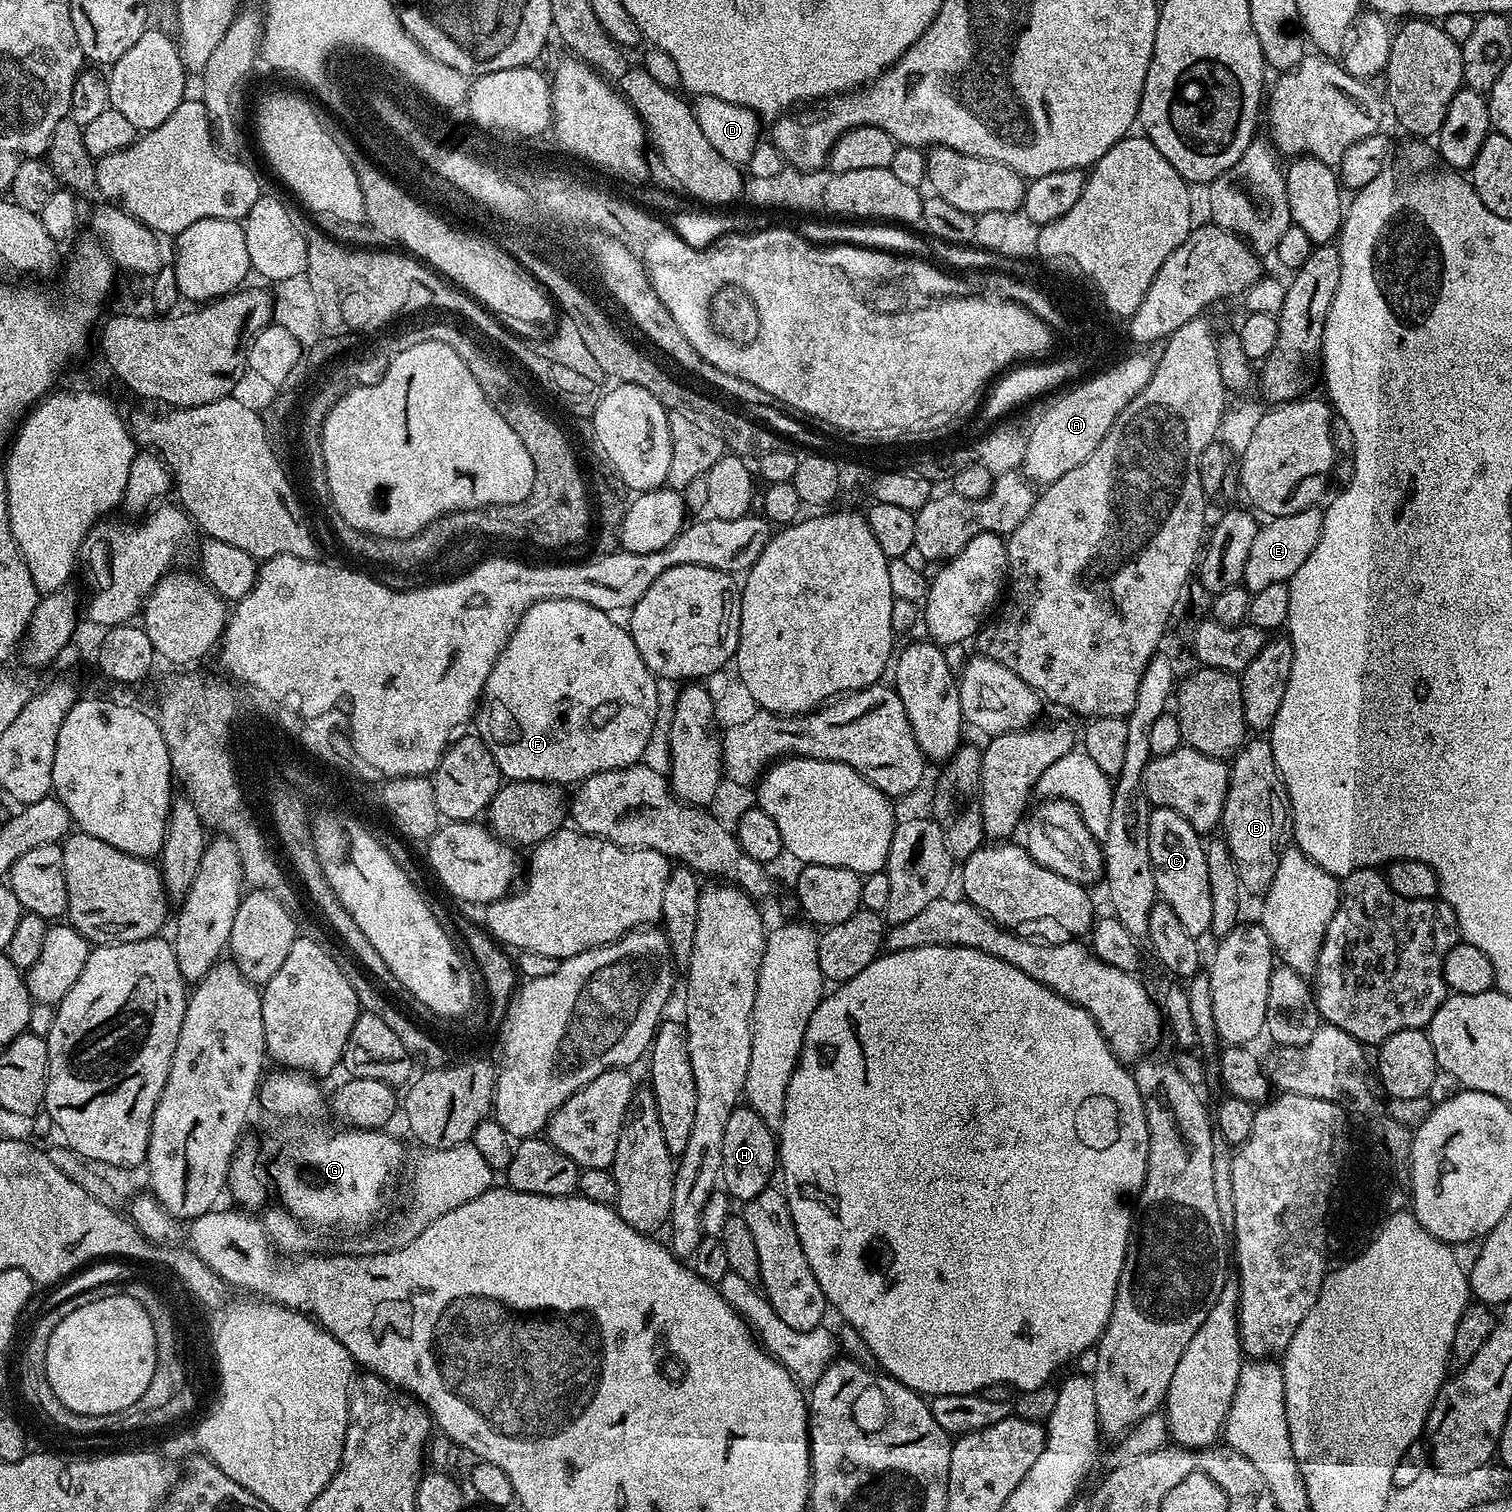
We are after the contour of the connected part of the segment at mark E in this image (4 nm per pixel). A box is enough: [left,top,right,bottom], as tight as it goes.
[1243,506,1323,593]

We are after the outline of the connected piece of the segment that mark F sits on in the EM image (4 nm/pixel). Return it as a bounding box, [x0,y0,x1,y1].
[474,598,660,786]

